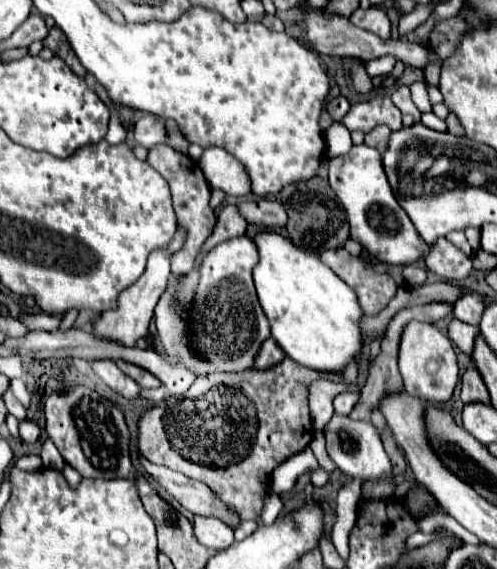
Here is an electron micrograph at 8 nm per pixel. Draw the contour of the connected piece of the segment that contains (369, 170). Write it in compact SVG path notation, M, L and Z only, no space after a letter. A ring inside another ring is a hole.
M353 145L347 157L329 159L329 185L345 207L351 239L359 241L373 259L389 265L405 267L425 259L425 255L431 251L433 245L425 243L419 237L409 215L397 203L391 185L387 181L387 175L383 171L381 155L375 149L367 145ZM375 223L383 223L383 225L375 225ZM385 223L397 223L397 227L389 231Z

